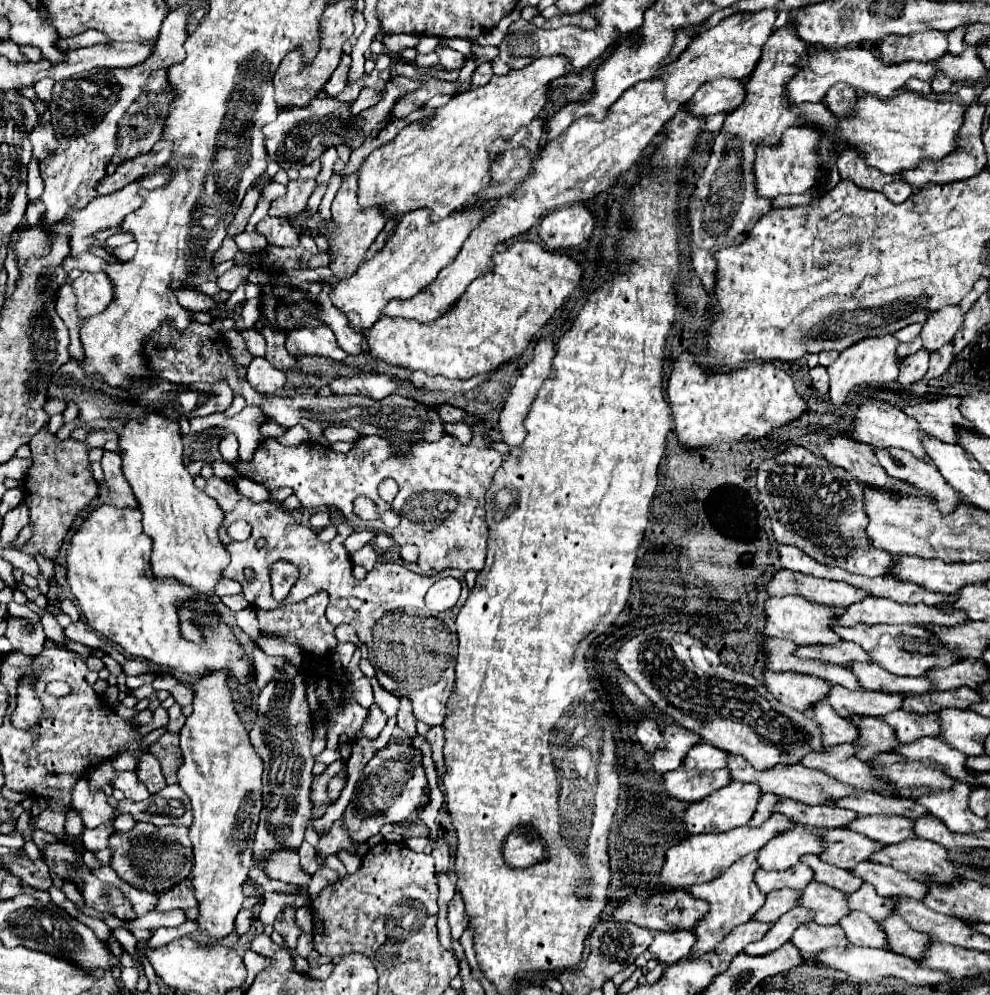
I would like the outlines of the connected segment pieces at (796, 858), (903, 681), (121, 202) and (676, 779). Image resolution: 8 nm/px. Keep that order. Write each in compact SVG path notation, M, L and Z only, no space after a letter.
M796 824L792 830L774 836L760 848L758 862L764 870L786 870L796 866L804 854L820 854L822 850L822 832Z
M876 662L854 664L850 666L850 670L858 676L860 686L864 686L866 690L878 690L888 694L914 694L914 696L928 694L934 690L930 678L902 678L886 672Z
M152 174L140 182L132 182L130 186L114 192L114 194L108 194L108 196L100 196L100 198L94 198L86 208L82 210L72 210L70 212L70 220L72 220L72 240L70 240L70 248L72 248L72 256L76 254L82 254L82 252L88 252L90 246L96 246L96 240L92 238L96 232L100 230L112 230L112 228L118 228L124 220L126 214L134 212L140 208L144 202L144 197L140 195L140 186L146 188L146 190L154 190L158 186L164 186L166 184L166 174Z
M680 766L674 772L664 774L664 786L668 794L682 802L698 802L710 796L714 790L728 786L732 778L728 778L728 768L714 770L714 772L700 772L700 770L686 770Z

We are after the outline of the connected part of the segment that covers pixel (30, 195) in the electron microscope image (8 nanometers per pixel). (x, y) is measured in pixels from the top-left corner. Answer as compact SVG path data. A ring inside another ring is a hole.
M32 158L27 166L27 198L28 203L35 203L40 200L44 189L43 180L40 176L39 161Z

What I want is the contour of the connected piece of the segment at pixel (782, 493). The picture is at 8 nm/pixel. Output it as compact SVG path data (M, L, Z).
M790 446L776 458L764 460L756 478L760 500L770 518L776 520L774 536L780 544L796 546L816 562L838 566L854 574L890 574L894 556L870 546L870 538L866 538L868 516L864 512L864 494L860 484L846 470L828 464L824 458L820 460L806 448Z

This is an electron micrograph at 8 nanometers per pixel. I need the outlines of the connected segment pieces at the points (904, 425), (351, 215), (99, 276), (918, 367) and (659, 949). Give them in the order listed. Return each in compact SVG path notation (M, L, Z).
M868 402L864 406L858 408L858 416L854 420L854 440L858 442L866 442L874 448L880 448L880 450L892 450L892 448L900 448L900 450L906 450L910 454L914 454L916 458L920 460L928 460L926 452L924 452L924 446L922 446L922 438L926 436L926 432L918 426L918 422L910 416L906 416L900 408L896 406L890 406L886 402Z
M356 174L348 176L342 180L340 184L340 190L332 202L332 222L334 222L334 228L329 233L328 242L332 245L332 255L330 262L330 270L332 274L338 278L338 280L344 280L348 276L352 276L360 264L364 262L364 256L366 256L366 250L372 246L372 243L376 240L376 236L380 234L380 230L384 228L386 224L386 218L382 216L382 212L378 208L370 208L370 210L362 210L358 206L358 198L356 198Z
M82 272L82 276L72 282L72 290L74 290L76 298L78 298L76 310L78 310L78 314L82 318L101 313L102 310L106 310L106 306L112 300L112 282L108 280L108 276L104 272Z
M920 350L900 362L900 374L898 374L900 390L910 390L912 384L922 380L922 376L928 370L928 360L930 360L930 354L926 350Z
M678 930L678 932L656 932L654 942L650 946L650 952L658 956L664 964L676 964L680 958L688 956L692 946L696 942L696 934L690 930Z

